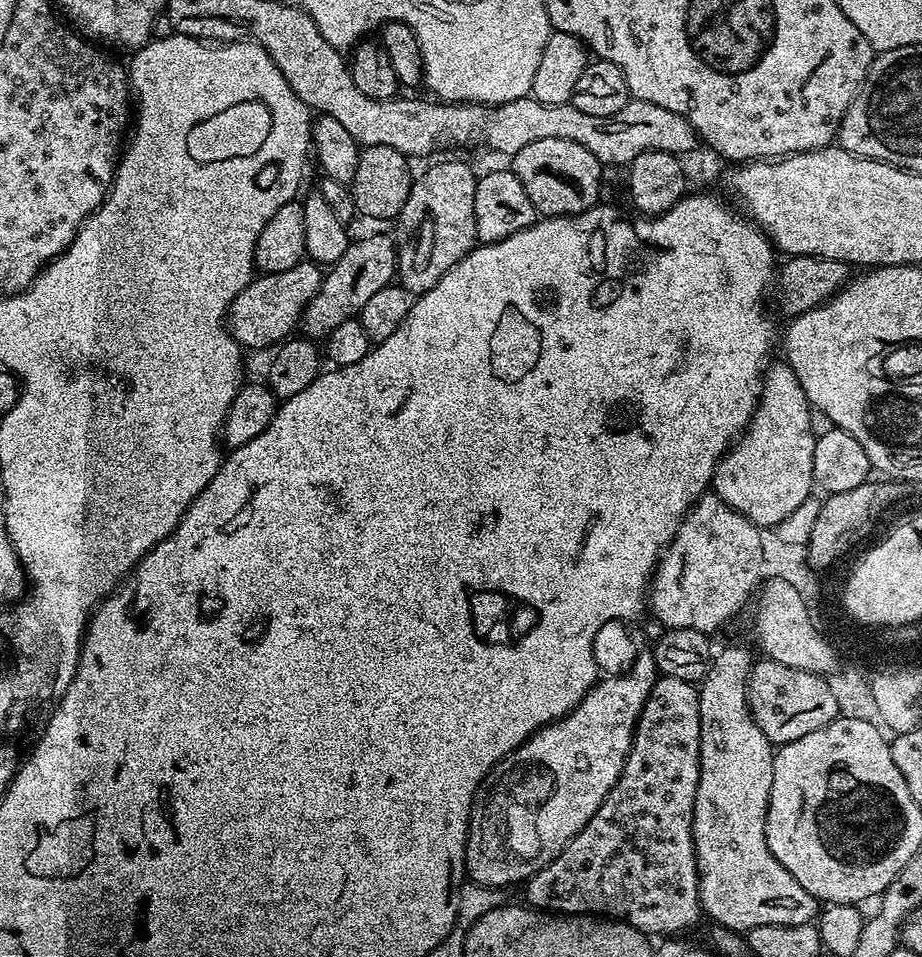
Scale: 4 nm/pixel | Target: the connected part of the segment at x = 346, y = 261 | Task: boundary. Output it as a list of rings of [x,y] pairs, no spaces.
[[[391,235],[353,239],[346,254],[342,254],[342,258],[338,258],[338,262],[323,273],[318,294],[310,298],[304,311],[303,335],[308,338],[327,338],[337,326],[342,326],[342,322],[357,319],[368,299],[373,294],[378,294],[378,290],[393,283],[397,276],[396,241]]]

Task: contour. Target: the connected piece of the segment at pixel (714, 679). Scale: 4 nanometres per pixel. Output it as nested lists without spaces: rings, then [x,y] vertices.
[[[732,644],[729,648],[724,648],[715,653],[712,657],[712,665],[708,667],[708,672],[704,679],[699,681],[698,691],[700,693],[700,777],[698,778],[698,790],[694,798],[694,814],[692,815],[692,841],[696,851],[696,865],[700,875],[700,906],[705,917],[712,919],[713,925],[722,928],[731,928],[737,934],[747,934],[758,926],[798,926],[799,924],[811,924],[818,912],[818,901],[811,896],[802,886],[798,886],[798,878],[770,854],[770,846],[766,842],[766,814],[768,813],[768,803],[770,802],[770,786],[772,785],[772,775],[774,766],[772,757],[774,755],[774,745],[768,741],[766,734],[758,730],[758,722],[754,722],[752,711],[748,709],[748,679],[752,676],[752,665],[754,663],[753,649],[743,648],[740,644]]]

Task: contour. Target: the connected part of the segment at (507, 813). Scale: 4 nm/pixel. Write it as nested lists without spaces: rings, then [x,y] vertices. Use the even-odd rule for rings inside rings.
[[[646,650],[645,652],[641,651],[629,671],[625,674],[619,674],[619,676],[606,676],[597,679],[595,687],[588,691],[582,702],[578,702],[578,706],[575,707],[574,710],[570,710],[560,720],[555,720],[553,724],[547,724],[545,728],[539,728],[530,739],[519,744],[512,753],[501,758],[497,764],[489,770],[484,781],[480,783],[479,790],[476,791],[476,797],[472,803],[470,818],[468,819],[468,837],[466,838],[464,870],[467,879],[471,881],[471,883],[481,884],[487,888],[497,890],[507,889],[507,884],[517,884],[517,886],[520,886],[527,882],[535,872],[542,870],[550,862],[554,862],[554,858],[558,858],[558,854],[562,854],[564,847],[580,833],[582,826],[586,826],[586,822],[590,822],[590,818],[594,818],[598,806],[602,806],[602,802],[608,797],[610,790],[621,776],[626,758],[629,754],[629,748],[632,745],[633,734],[636,730],[636,724],[640,717],[642,706],[645,705],[646,698],[649,697],[650,690],[653,689],[657,679],[656,663],[651,653]]]

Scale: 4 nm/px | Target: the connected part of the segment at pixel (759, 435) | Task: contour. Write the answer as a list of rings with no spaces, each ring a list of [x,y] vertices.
[[[787,362],[769,363],[751,422],[725,452],[712,476],[714,495],[761,530],[775,529],[813,495],[816,436],[810,430],[812,409],[802,382]]]

